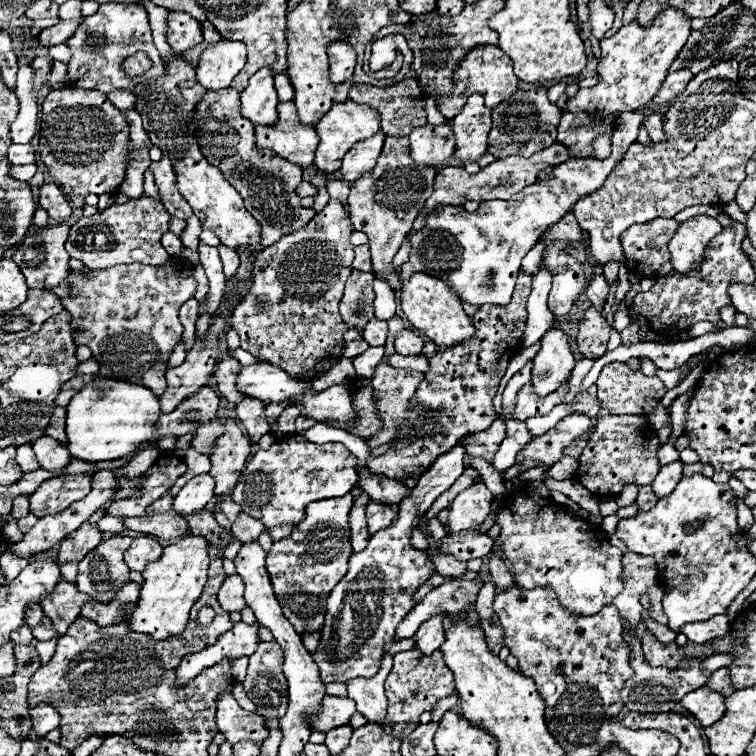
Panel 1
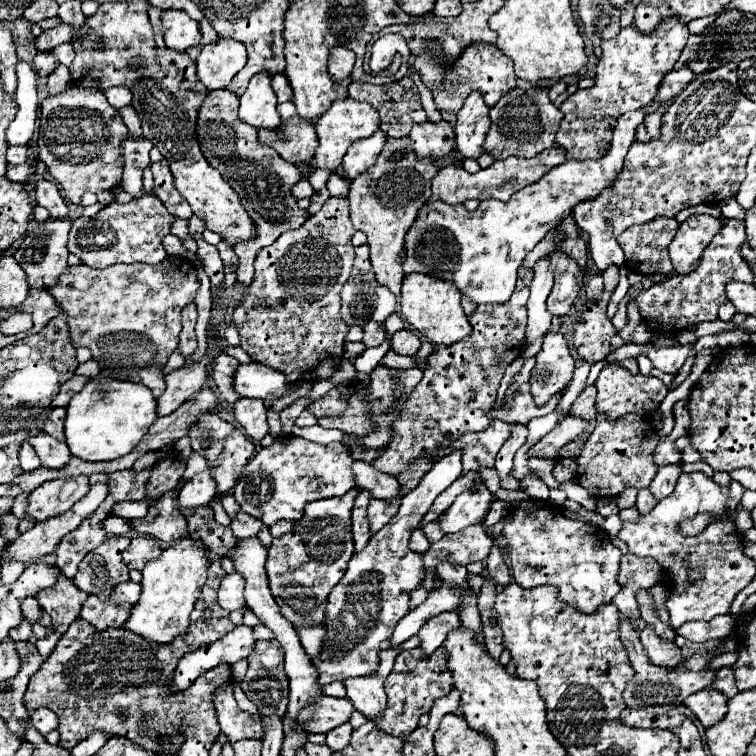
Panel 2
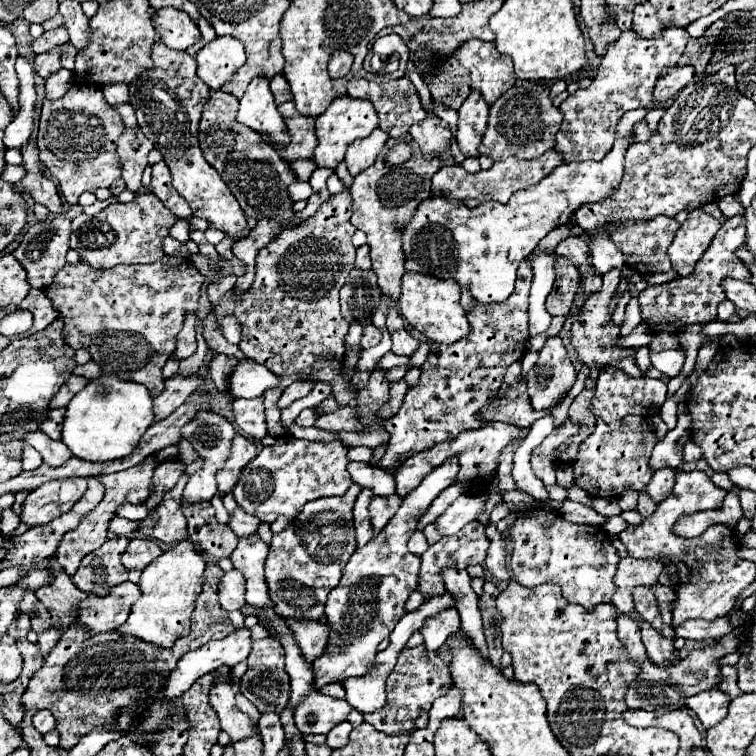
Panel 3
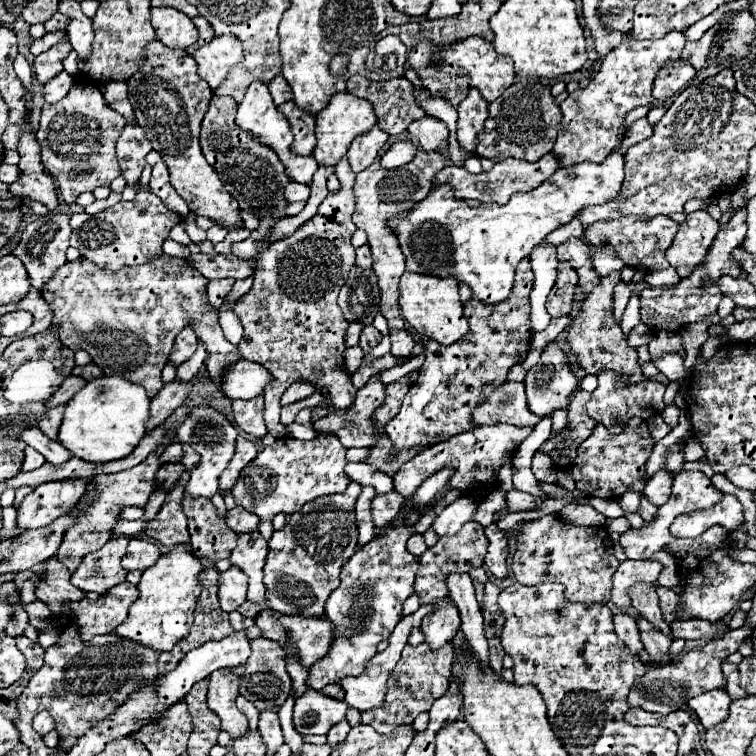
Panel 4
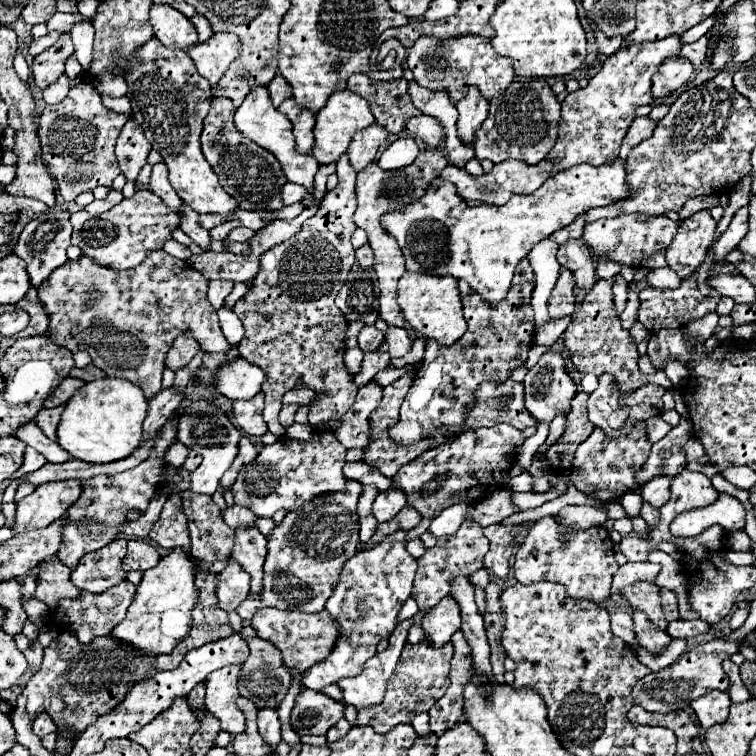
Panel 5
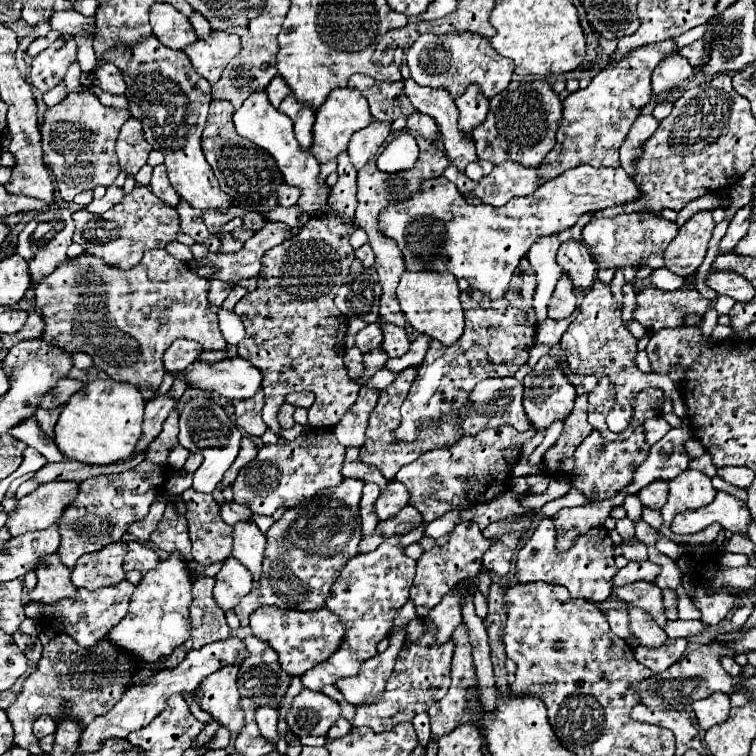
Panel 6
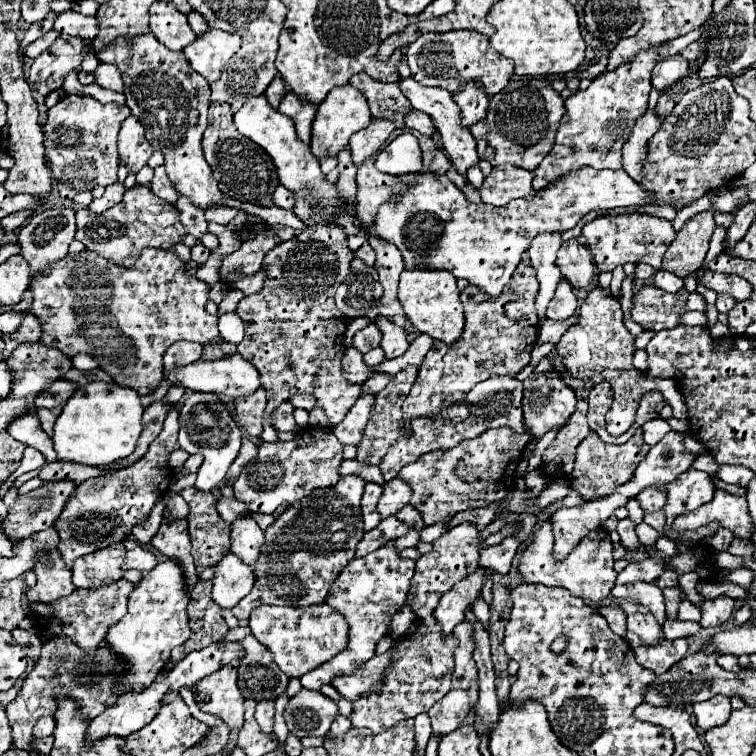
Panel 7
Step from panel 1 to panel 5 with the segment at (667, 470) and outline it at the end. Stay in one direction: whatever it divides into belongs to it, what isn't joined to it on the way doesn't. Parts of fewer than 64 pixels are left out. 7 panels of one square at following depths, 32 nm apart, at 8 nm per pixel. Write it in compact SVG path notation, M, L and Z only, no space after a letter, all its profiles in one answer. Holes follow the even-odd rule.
M656 476L654 480L650 480L640 490L640 496L650 506L660 508L664 502L668 502L668 496L670 496L670 478L668 476Z

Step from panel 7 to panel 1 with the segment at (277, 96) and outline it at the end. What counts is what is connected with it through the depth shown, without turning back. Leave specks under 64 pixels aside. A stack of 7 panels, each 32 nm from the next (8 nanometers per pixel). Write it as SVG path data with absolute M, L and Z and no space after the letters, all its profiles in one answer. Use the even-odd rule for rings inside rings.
M276 74L274 76L274 88L278 92L278 100L280 102L286 102L286 100L294 98L294 88L292 88L290 78L286 74Z

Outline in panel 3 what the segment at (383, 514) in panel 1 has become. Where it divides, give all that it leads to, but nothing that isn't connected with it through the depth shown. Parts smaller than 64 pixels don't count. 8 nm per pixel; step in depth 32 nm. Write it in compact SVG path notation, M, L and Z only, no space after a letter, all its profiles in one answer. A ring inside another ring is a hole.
M392 494L392 496L374 496L370 502L370 518L372 518L372 526L374 532L380 532L380 528L384 528L384 524L388 524L388 520L396 514L396 508L400 508L400 496Z

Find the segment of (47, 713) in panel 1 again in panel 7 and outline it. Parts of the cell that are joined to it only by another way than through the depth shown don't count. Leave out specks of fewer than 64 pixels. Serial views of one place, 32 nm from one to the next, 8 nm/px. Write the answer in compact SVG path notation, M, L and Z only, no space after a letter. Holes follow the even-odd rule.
M42 716L36 724L34 724L34 736L50 736L54 732L54 718L52 716Z

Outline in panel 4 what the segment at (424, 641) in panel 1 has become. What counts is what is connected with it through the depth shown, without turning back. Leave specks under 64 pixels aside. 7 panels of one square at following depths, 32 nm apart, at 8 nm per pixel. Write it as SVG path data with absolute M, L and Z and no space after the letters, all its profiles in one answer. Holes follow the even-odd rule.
M448 598L440 600L440 608L436 608L436 612L430 612L428 616L424 616L420 628L426 636L426 644L432 650L442 648L460 630L458 608Z

